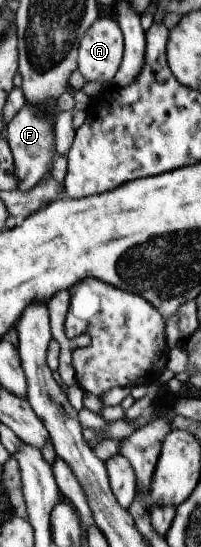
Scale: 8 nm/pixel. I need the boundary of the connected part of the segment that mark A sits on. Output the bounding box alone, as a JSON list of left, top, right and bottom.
[77,17,123,82]

